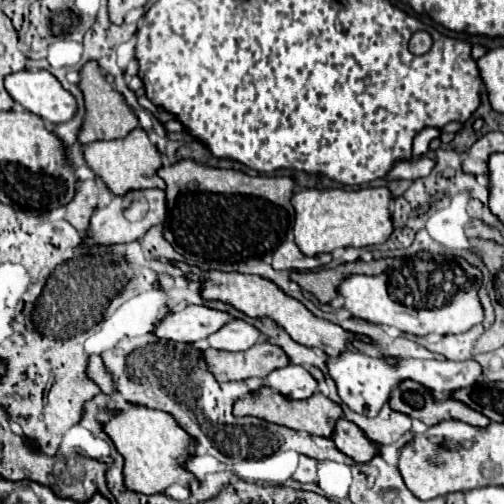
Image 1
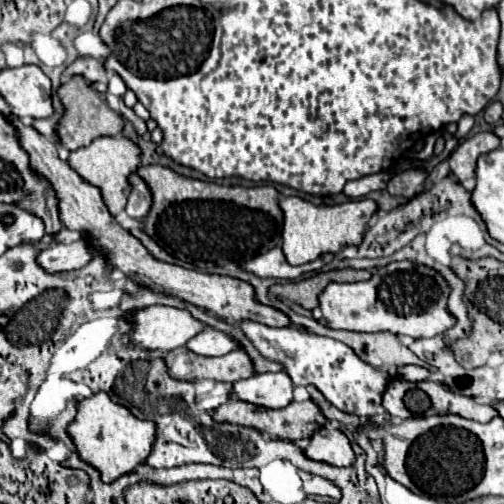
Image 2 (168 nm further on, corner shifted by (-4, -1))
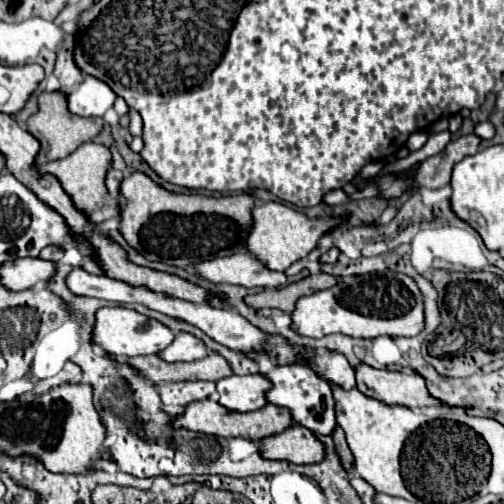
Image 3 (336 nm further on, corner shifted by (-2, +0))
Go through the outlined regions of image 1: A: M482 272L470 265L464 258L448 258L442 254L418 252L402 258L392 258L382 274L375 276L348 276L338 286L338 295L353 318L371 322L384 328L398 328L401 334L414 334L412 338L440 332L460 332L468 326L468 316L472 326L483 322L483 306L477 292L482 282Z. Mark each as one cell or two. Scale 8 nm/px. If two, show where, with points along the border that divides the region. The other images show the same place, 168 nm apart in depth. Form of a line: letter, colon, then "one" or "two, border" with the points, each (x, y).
A: one

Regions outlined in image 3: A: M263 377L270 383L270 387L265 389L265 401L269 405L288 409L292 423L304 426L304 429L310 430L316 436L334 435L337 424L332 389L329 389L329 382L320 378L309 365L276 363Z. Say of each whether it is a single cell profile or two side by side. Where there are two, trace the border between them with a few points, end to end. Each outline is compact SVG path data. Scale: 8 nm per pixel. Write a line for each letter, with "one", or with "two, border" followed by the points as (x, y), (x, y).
A: one

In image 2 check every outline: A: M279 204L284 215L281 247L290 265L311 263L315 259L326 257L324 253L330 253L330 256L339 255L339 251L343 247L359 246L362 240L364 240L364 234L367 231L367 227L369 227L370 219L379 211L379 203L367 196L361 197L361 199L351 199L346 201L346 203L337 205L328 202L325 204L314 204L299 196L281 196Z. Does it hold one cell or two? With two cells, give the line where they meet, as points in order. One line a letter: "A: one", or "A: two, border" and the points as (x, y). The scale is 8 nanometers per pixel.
A: one

